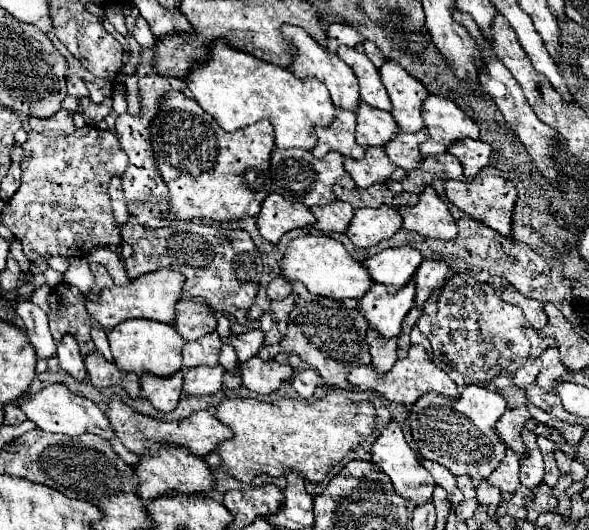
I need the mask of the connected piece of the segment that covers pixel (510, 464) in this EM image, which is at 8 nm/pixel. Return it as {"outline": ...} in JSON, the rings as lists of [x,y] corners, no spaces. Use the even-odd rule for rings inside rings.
{"outline":[[[508,449],[506,457],[502,459],[502,463],[498,465],[496,473],[492,473],[492,477],[488,477],[488,483],[498,487],[502,493],[502,501],[512,499],[512,495],[518,491],[520,487],[520,459]]]}

